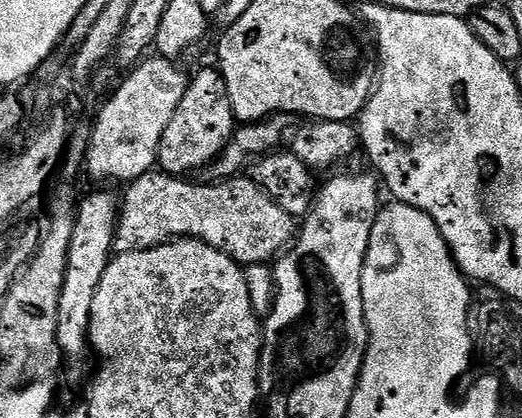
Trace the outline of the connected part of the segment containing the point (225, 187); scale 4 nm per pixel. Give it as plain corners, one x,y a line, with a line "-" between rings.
159,169
129,182
120,206
120,224
116,226
116,255
154,249
174,239
200,239
206,245
229,255
241,265
268,265
295,240
298,223
290,213
275,203
259,184
248,177
226,179
224,182
188,183
187,178
168,175

